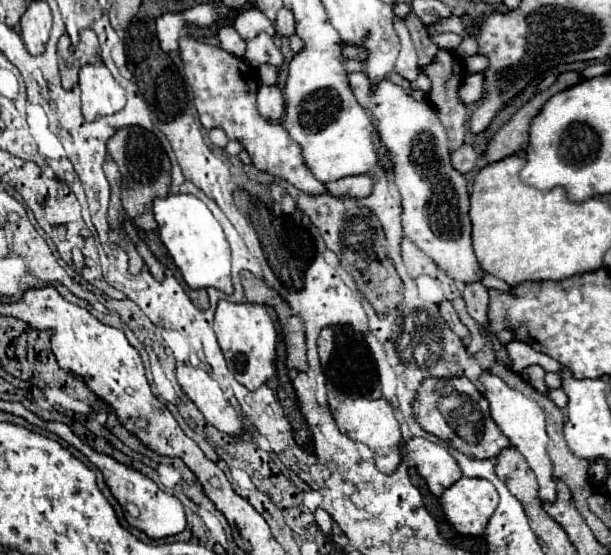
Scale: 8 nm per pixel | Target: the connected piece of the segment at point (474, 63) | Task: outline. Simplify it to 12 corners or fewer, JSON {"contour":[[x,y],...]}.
{"contour":[[469,56],[463,60],[467,74],[479,74],[487,70],[483,56]]}

